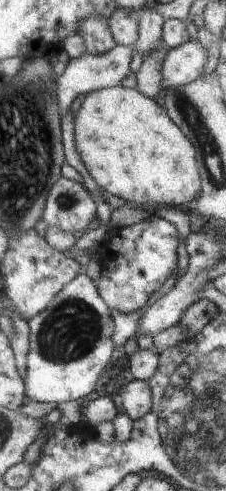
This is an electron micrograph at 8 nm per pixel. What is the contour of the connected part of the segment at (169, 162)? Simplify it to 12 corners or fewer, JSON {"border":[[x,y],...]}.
{"border":[[122,85],[86,97],[76,143],[102,190],[193,208],[198,146]]}

